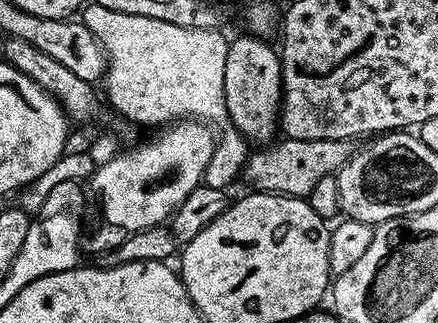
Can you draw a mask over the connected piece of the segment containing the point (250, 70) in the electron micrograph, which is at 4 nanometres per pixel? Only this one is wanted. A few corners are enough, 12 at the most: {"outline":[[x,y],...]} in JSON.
{"outline":[[255,35],[232,37],[225,103],[249,142],[277,136],[280,54]]}

